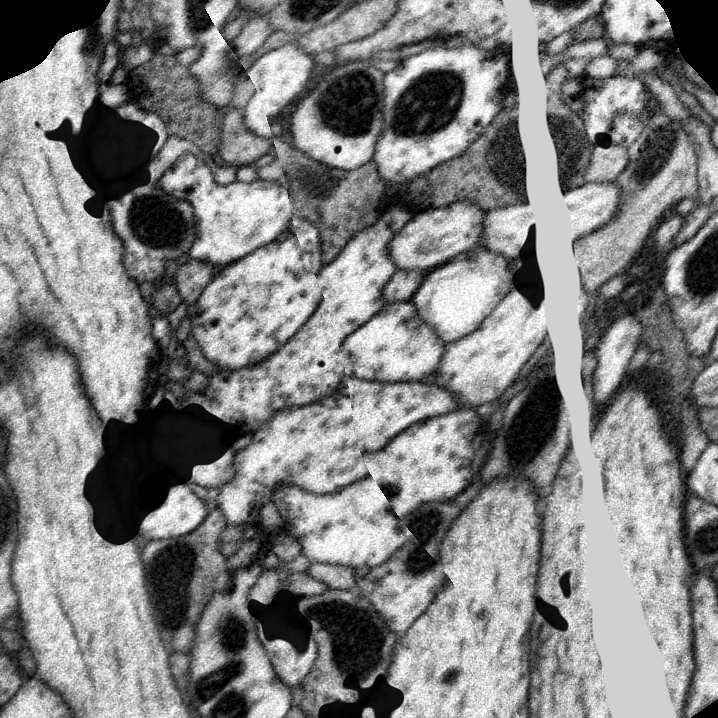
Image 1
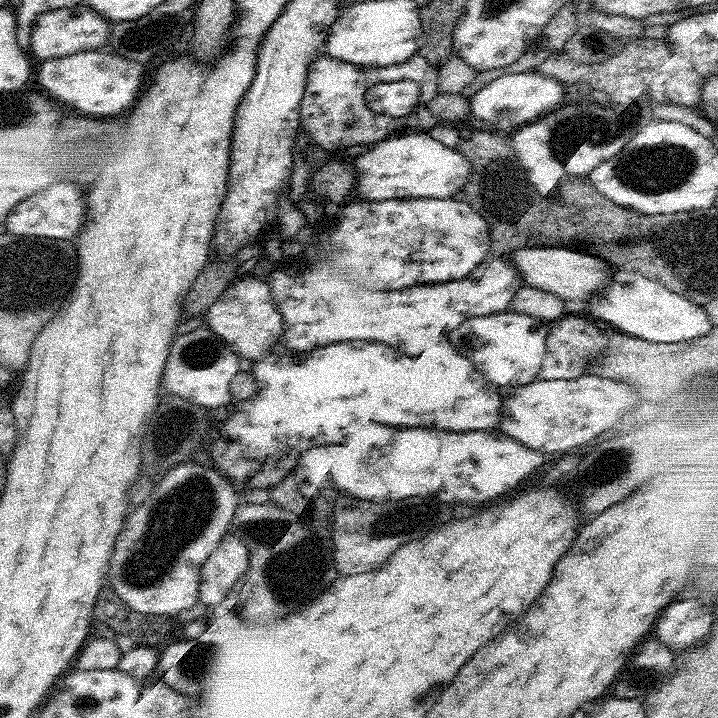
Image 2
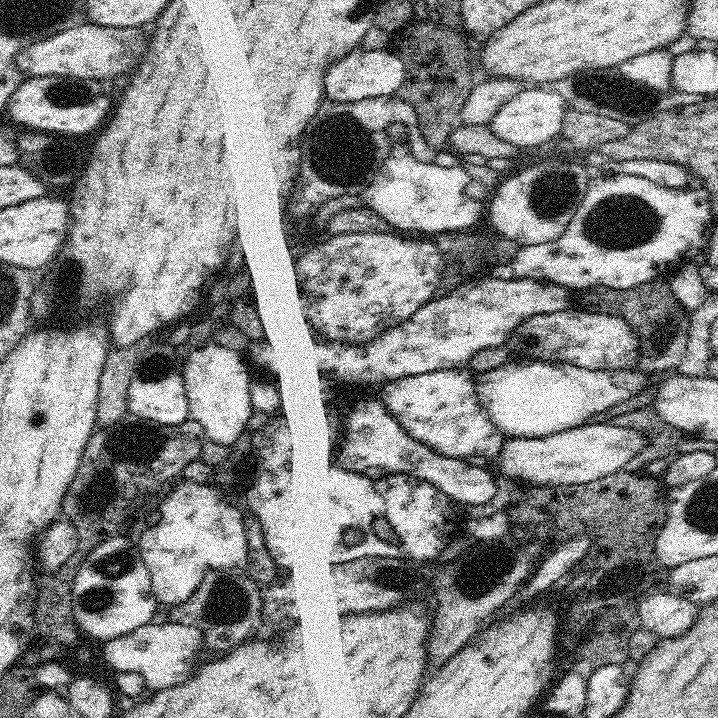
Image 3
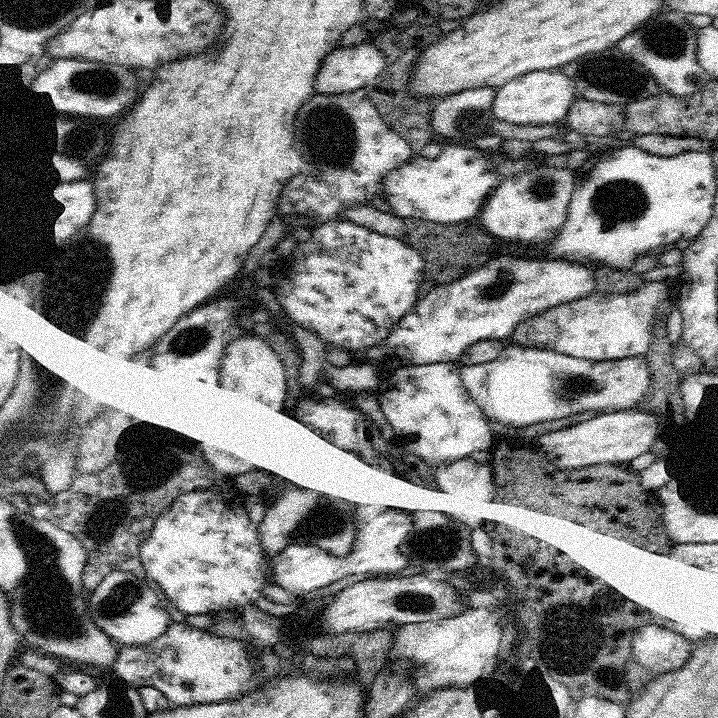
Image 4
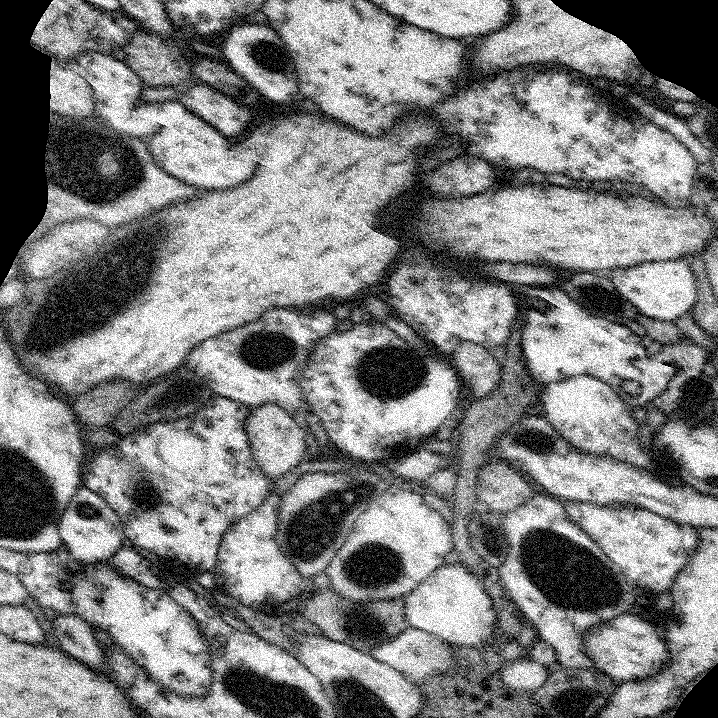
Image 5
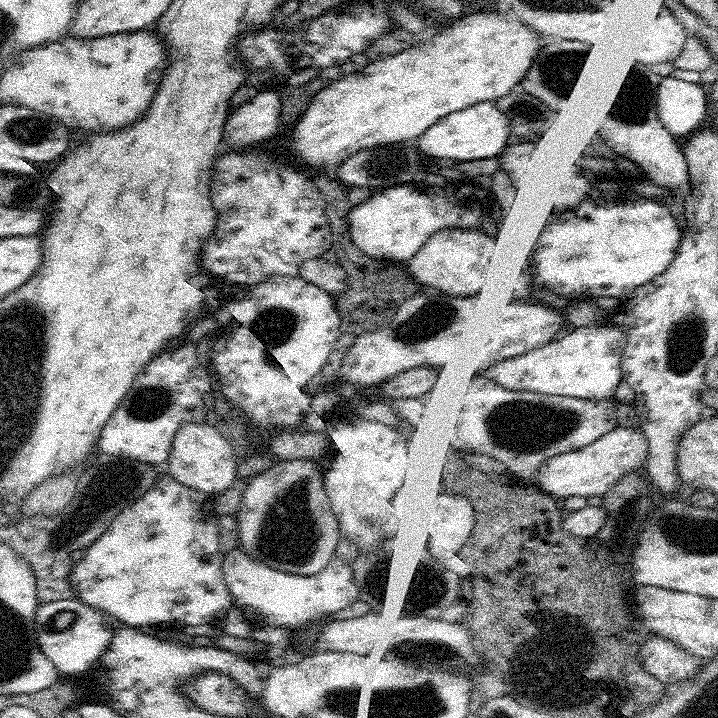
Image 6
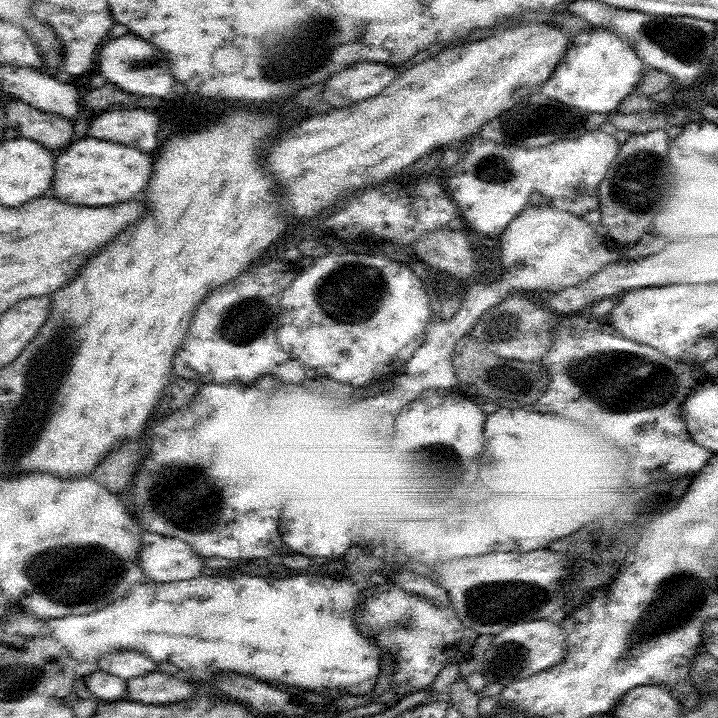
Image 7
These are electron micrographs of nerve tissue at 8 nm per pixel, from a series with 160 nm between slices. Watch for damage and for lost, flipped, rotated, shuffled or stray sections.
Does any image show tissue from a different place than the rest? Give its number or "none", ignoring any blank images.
none

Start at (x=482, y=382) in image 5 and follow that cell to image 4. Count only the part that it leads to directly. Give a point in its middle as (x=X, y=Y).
(x=370, y=217)

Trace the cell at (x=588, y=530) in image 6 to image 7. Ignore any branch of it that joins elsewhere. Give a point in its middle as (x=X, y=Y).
(x=504, y=523)

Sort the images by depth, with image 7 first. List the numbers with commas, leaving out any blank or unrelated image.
7, 5, 6, 4, 3, 1, 2

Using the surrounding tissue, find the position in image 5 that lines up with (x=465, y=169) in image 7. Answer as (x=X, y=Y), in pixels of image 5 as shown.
(x=540, y=321)

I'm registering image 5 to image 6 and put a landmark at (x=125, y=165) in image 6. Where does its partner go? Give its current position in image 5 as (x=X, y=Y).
(x=332, y=137)

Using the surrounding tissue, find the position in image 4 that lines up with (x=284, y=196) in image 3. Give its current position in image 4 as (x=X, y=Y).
(x=274, y=176)

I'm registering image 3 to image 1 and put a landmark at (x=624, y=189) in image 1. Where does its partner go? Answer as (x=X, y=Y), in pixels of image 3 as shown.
(x=701, y=390)

